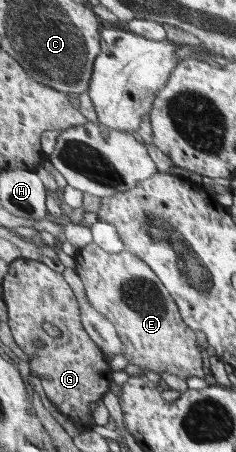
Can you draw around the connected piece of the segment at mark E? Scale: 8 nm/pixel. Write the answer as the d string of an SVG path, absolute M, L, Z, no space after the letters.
M95 242L79 249L74 259L77 264L75 269L85 284L83 291L89 304L105 315L105 318L117 328L119 338L126 346L123 357L127 359L129 364L137 366L143 372L150 371L159 375L162 375L163 372L169 372L169 374L175 374L183 379L205 378L203 350L199 346L200 344L197 344L195 330L186 324L174 297L171 296L169 289L151 268L151 265L147 264L146 260L129 250L120 253L107 251Z

